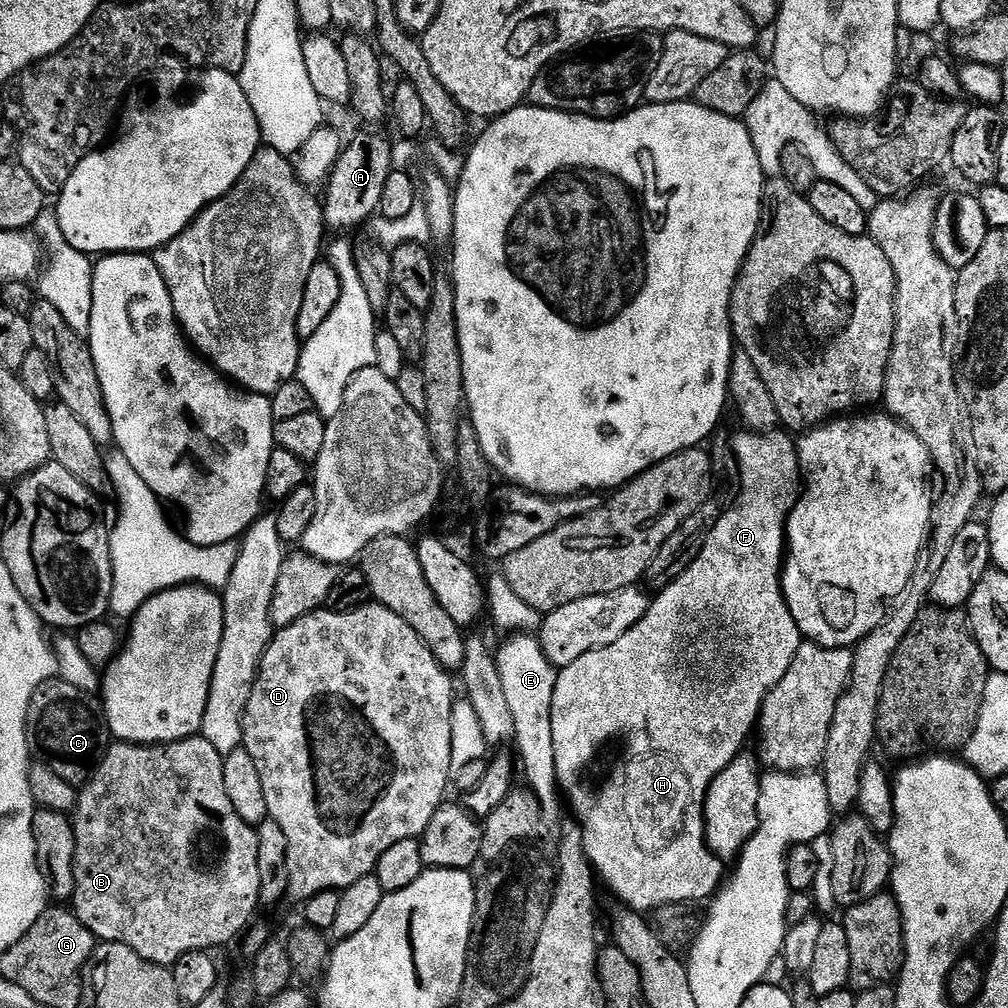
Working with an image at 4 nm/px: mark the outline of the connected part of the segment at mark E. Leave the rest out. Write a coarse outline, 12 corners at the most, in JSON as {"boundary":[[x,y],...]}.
{"boundary":[[535,635],[495,658],[522,776],[544,823],[562,823],[552,703],[558,669]]}

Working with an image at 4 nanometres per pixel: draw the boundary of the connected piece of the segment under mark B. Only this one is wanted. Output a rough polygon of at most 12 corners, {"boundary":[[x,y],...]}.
{"boundary":[[203,735],[109,747],[71,907],[155,964],[262,908]]}

